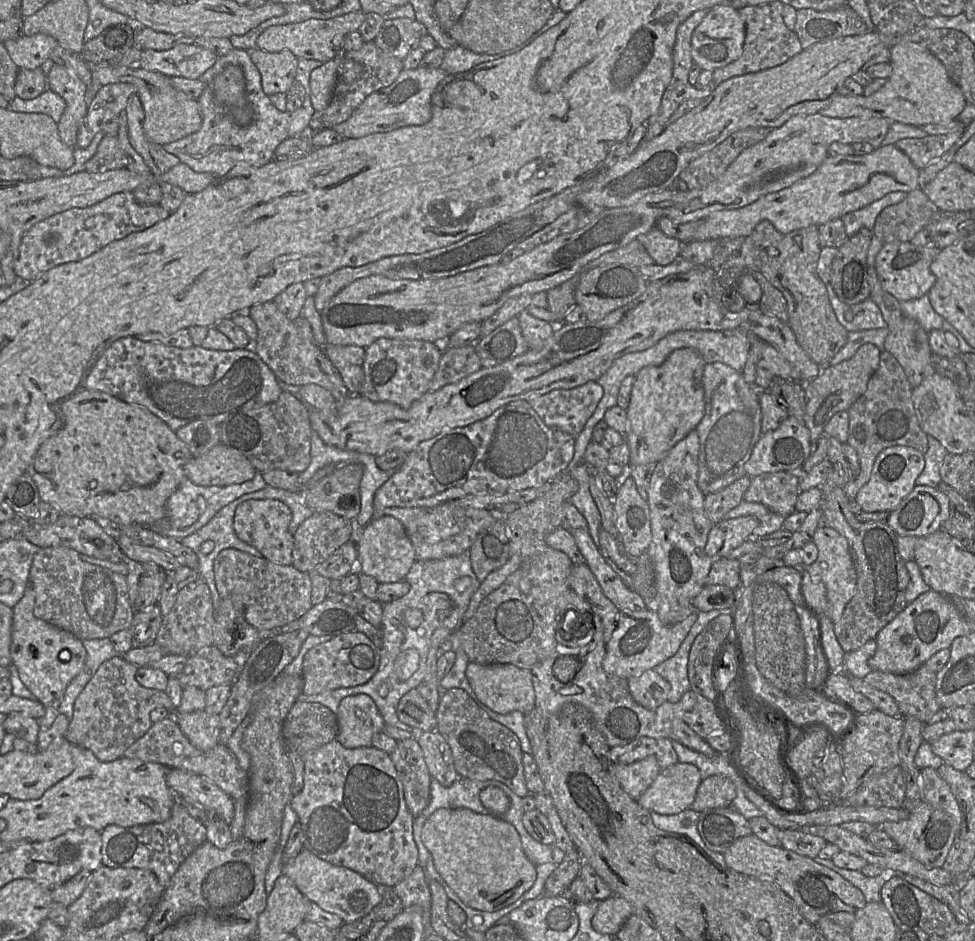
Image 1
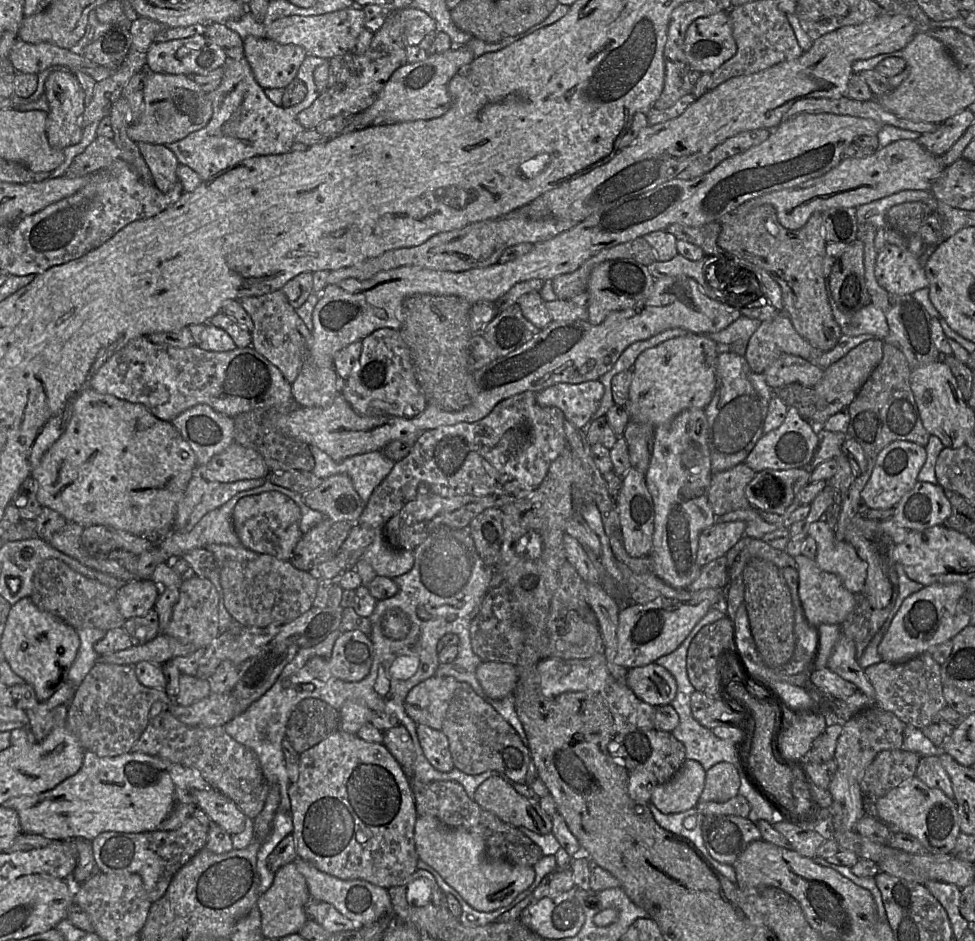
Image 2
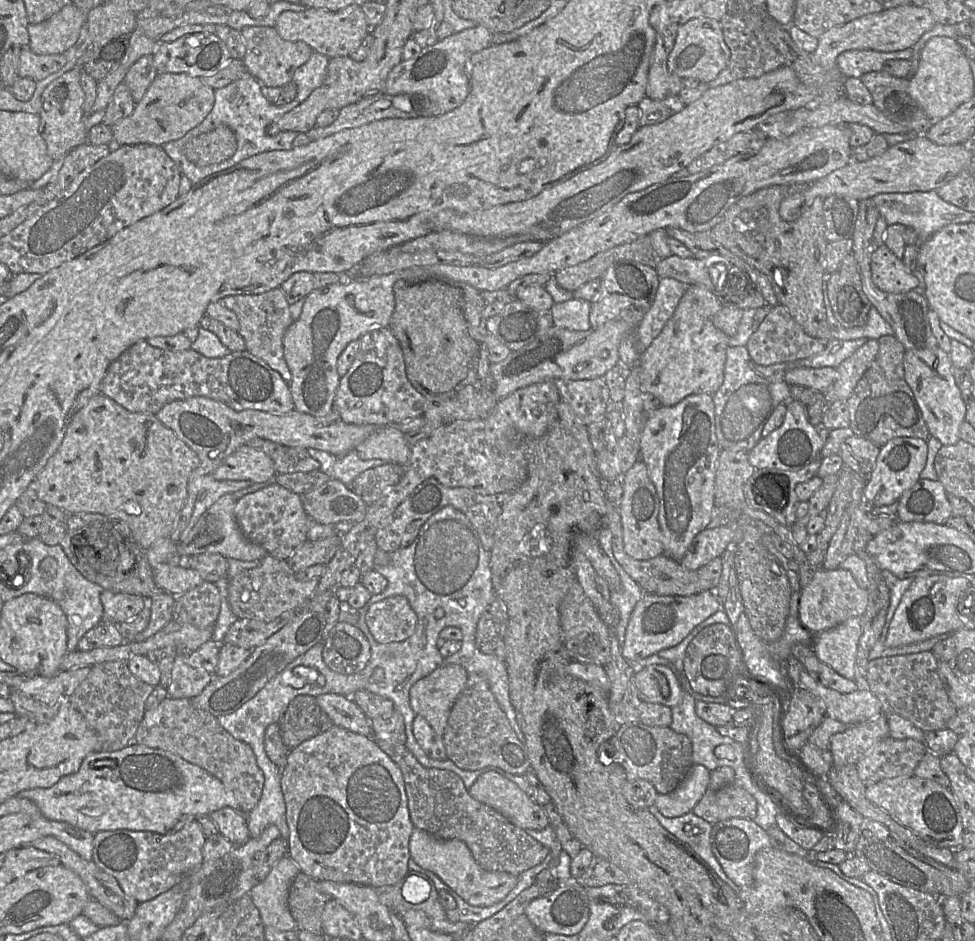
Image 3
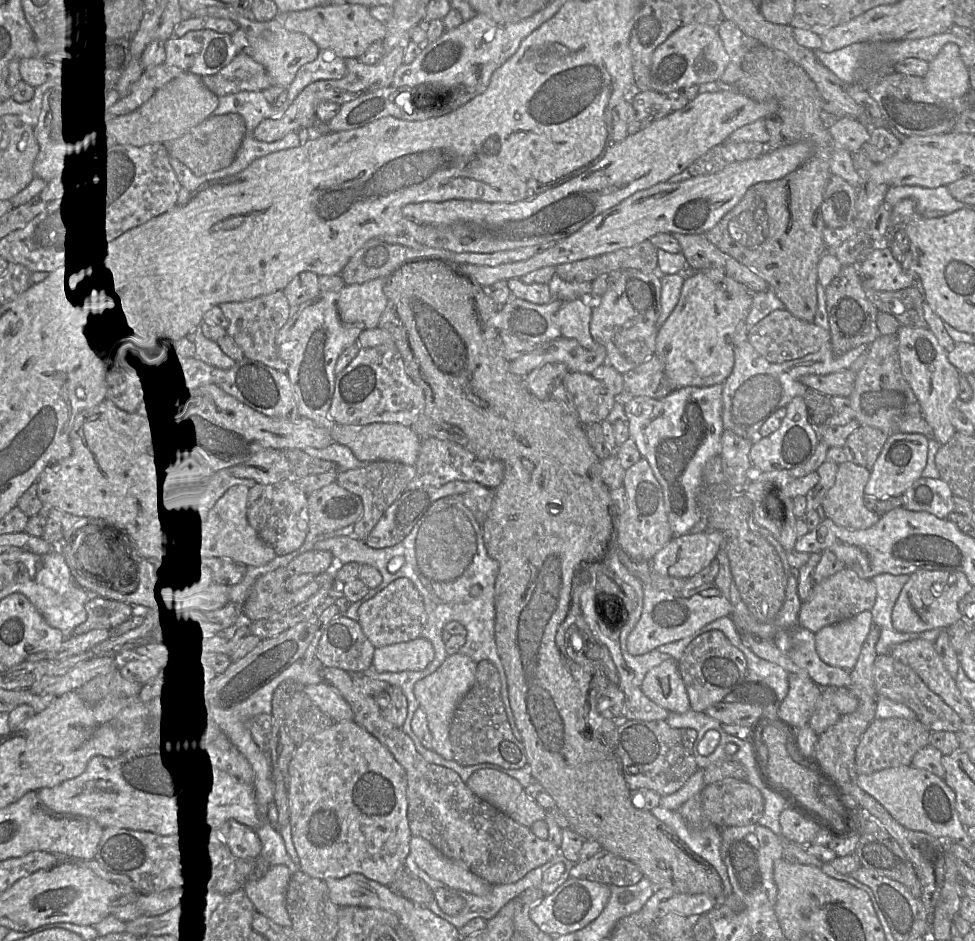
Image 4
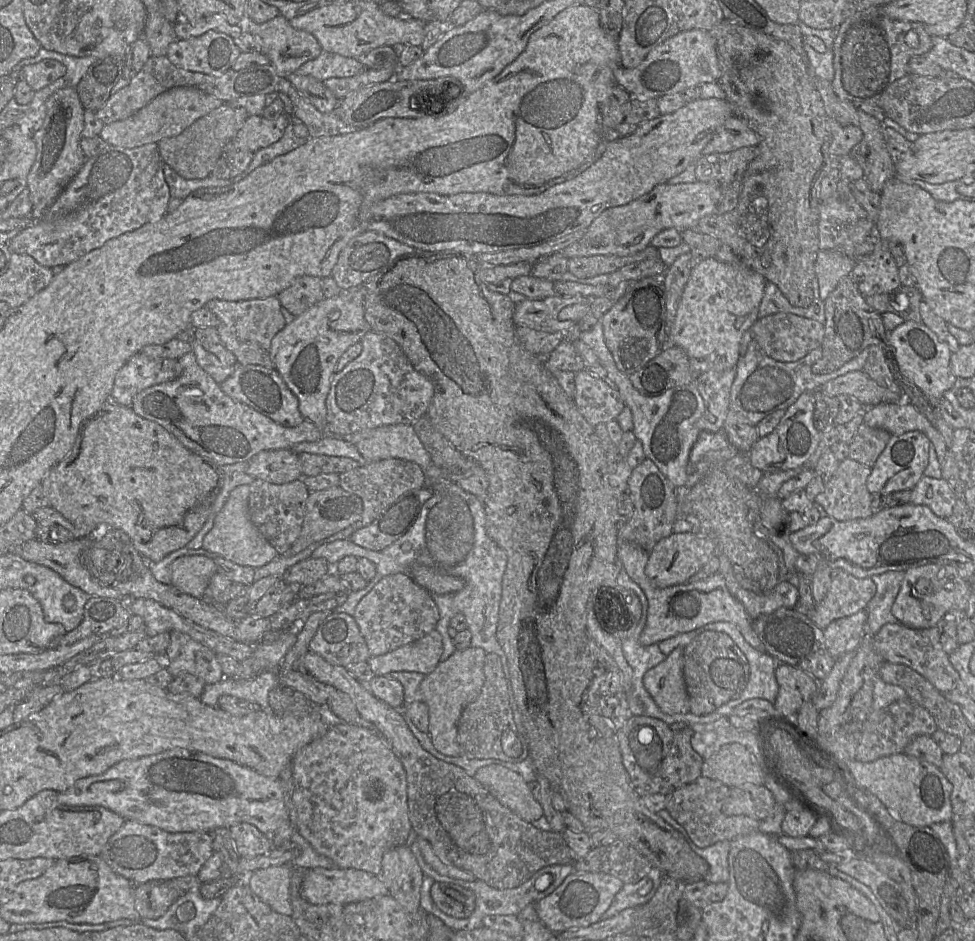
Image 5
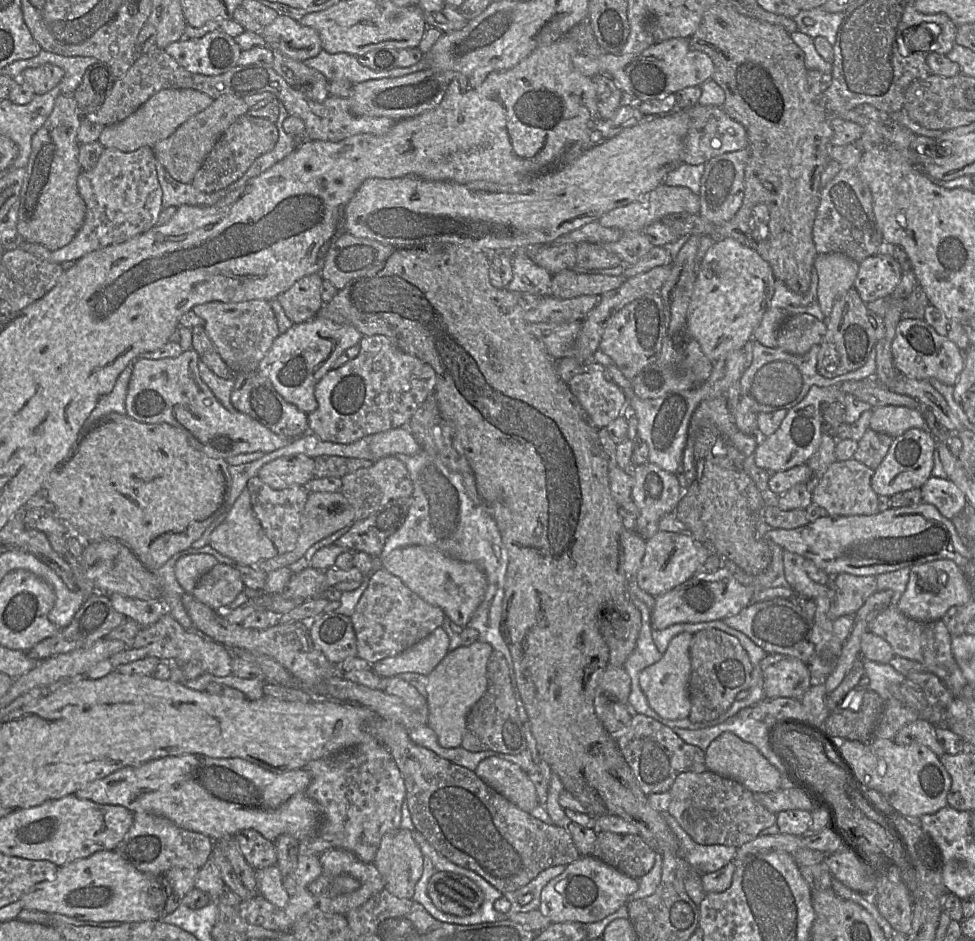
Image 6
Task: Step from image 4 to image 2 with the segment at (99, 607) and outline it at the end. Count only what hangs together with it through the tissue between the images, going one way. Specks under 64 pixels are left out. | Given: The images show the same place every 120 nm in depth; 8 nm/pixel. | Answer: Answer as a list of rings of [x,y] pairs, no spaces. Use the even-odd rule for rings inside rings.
[[[150,579],[125,583],[117,589],[116,601],[121,615],[128,620],[154,609],[161,587]]]

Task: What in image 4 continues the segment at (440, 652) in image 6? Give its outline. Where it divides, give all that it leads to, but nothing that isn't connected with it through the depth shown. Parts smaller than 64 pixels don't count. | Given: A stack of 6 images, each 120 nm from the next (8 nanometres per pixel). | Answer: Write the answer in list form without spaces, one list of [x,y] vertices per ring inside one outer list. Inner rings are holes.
[[[423,637],[375,648],[372,667],[379,673],[421,671],[434,659],[432,643]]]

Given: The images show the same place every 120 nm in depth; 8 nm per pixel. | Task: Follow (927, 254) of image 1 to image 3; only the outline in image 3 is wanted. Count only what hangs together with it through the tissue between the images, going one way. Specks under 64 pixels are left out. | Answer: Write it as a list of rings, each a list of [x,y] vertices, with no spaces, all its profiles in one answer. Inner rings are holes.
[[[882,244],[871,257],[873,283],[888,293],[905,293],[919,286],[917,277],[905,266],[903,260],[896,257]]]

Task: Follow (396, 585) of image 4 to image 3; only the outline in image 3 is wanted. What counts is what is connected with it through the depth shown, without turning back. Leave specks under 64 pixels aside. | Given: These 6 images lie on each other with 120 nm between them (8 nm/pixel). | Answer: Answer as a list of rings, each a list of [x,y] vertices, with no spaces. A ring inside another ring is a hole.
[[[402,595],[387,597],[368,608],[366,623],[379,643],[401,642],[416,629],[417,615]]]

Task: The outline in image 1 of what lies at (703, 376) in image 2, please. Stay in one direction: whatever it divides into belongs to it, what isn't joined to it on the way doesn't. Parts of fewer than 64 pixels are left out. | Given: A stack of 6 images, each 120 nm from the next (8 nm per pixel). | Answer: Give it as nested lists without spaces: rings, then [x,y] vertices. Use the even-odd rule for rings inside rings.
[[[691,348],[674,350],[660,366],[642,368],[635,376],[624,441],[630,450],[629,464],[657,463],[690,431],[696,429],[705,413],[703,372],[706,363]]]

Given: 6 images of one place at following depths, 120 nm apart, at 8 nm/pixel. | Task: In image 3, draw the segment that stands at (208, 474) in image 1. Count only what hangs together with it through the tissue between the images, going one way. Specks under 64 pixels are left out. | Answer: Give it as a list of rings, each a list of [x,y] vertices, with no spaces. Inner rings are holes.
[[[242,445],[211,474],[217,480],[246,480],[252,483],[274,482],[277,475],[273,460],[263,451]]]

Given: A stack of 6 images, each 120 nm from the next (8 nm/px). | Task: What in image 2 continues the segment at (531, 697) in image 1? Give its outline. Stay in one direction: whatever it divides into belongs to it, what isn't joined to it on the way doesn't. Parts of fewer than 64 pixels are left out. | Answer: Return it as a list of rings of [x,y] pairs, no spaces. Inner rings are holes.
[[[481,662],[476,669],[476,677],[488,698],[502,699],[514,693],[518,672],[509,663]]]

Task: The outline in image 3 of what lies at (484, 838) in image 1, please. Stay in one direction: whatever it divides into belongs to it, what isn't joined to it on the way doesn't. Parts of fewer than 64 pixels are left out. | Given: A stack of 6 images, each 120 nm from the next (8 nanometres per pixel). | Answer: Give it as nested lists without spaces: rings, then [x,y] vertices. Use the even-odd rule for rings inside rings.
[[[413,828],[409,840],[410,858],[420,867],[435,873],[447,886],[472,906],[488,907],[507,896],[518,882],[518,876],[484,870],[474,859],[465,842],[442,840]]]

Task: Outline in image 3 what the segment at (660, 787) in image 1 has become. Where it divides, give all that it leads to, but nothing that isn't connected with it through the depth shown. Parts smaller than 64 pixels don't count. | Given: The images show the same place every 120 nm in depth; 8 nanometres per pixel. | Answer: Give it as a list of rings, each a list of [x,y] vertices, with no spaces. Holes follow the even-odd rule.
[[[694,764],[673,791],[667,794],[658,793],[655,806],[668,818],[691,812],[709,788],[710,773],[705,766]]]

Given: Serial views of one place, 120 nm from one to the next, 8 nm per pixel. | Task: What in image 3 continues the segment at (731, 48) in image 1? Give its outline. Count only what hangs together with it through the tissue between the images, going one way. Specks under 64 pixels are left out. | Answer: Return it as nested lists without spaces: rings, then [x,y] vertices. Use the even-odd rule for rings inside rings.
[[[701,17],[691,19],[679,27],[675,44],[668,55],[667,67],[683,79],[696,78],[709,83],[726,67],[729,59],[730,50],[724,41],[720,21]]]

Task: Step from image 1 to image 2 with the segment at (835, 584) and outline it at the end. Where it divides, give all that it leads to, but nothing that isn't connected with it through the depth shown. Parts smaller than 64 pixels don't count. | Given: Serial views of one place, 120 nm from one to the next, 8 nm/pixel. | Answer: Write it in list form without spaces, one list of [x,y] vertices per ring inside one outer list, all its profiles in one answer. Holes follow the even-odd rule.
[[[824,519],[812,523],[808,535],[816,541],[818,567],[837,575],[849,592],[859,593],[867,577],[867,564],[854,547],[845,540],[837,540]]]

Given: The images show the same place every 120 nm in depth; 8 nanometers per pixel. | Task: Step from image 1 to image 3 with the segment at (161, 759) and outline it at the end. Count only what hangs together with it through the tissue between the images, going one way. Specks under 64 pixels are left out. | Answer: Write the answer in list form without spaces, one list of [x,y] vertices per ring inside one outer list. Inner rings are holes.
[[[167,697],[157,707],[145,710],[132,743],[169,751],[203,768],[232,790],[244,815],[260,799],[264,776],[250,746],[236,740],[219,724],[216,717],[194,707],[190,699]]]

